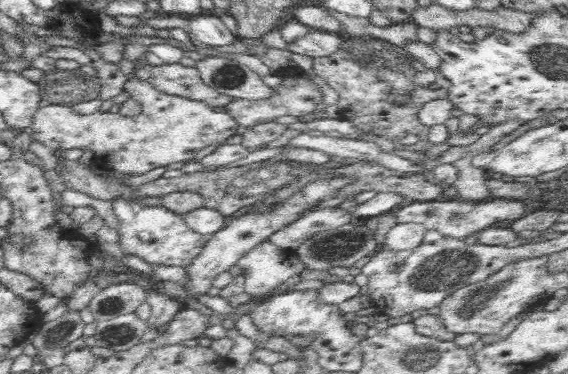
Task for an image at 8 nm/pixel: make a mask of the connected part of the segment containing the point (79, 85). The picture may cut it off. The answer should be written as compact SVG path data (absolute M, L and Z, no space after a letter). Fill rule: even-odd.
M55 67L44 73L37 83L43 105L65 104L70 107L91 101L101 94L101 85L96 76L92 78L79 70L60 70Z

